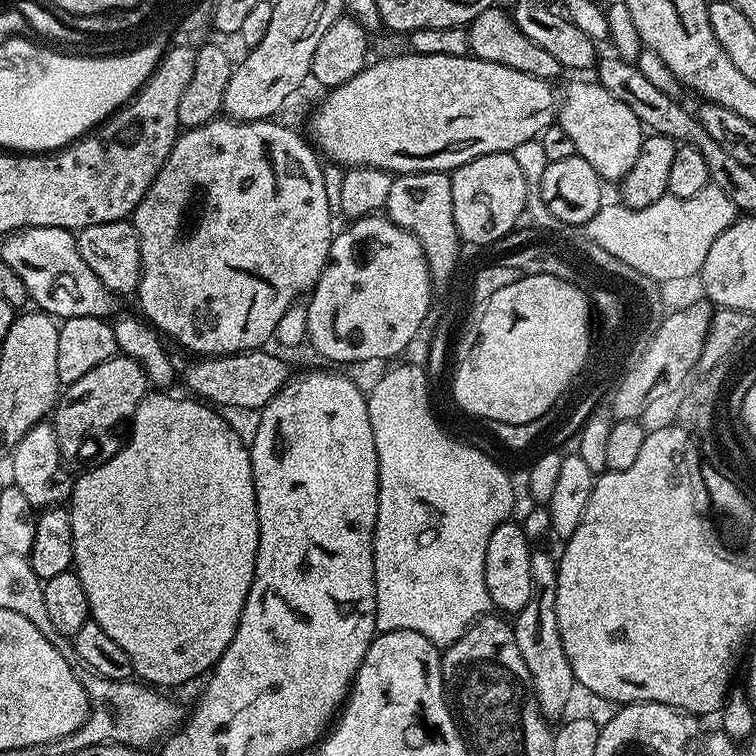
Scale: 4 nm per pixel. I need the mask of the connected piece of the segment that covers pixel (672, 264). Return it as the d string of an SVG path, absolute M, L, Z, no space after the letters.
M712 183L698 190L698 194L693 194L691 198L674 198L665 194L658 198L658 202L650 202L650 206L645 208L627 208L622 202L615 203L601 204L598 214L590 218L586 225L587 239L598 243L607 253L626 262L627 266L634 266L639 274L659 282L670 278L699 276L706 262L706 254L710 254L710 246L714 246L714 238L718 238L718 234L726 231L738 218L738 209L734 202L730 202L726 194Z

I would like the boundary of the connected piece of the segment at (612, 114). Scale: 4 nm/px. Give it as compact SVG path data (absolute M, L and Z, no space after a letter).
M591 79L576 80L562 92L562 99L558 104L558 127L570 134L576 147L576 155L586 158L586 162L594 166L604 182L619 182L624 179L630 166L638 162L640 147L646 135L645 126L640 123L633 110Z

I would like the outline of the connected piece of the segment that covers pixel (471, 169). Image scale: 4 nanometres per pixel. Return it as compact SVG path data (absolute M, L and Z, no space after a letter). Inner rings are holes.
M512 153L482 154L462 166L452 169L452 201L454 202L454 226L461 241L468 244L494 246L503 236L509 235L518 214L528 206L526 174L514 162Z

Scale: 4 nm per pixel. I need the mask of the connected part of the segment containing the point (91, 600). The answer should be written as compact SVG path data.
M156 390L145 395L143 402L136 407L136 413L132 415L124 447L105 464L97 464L95 468L81 471L81 476L75 477L70 497L74 534L72 562L76 576L82 582L82 590L86 590L90 619L98 626L102 626L102 630L106 630L106 634L110 634L110 638L114 638L118 646L122 646L122 650L126 650L133 673L143 683L160 690L172 690L168 688L176 688L179 684L194 679L195 676L203 677L216 667L226 646L230 646L236 633L254 578L254 566L258 554L258 514L252 477L252 453L246 447L245 437L243 440L219 416L221 413L215 407L196 398L183 400L180 396L167 396L168 394L167 391Z

